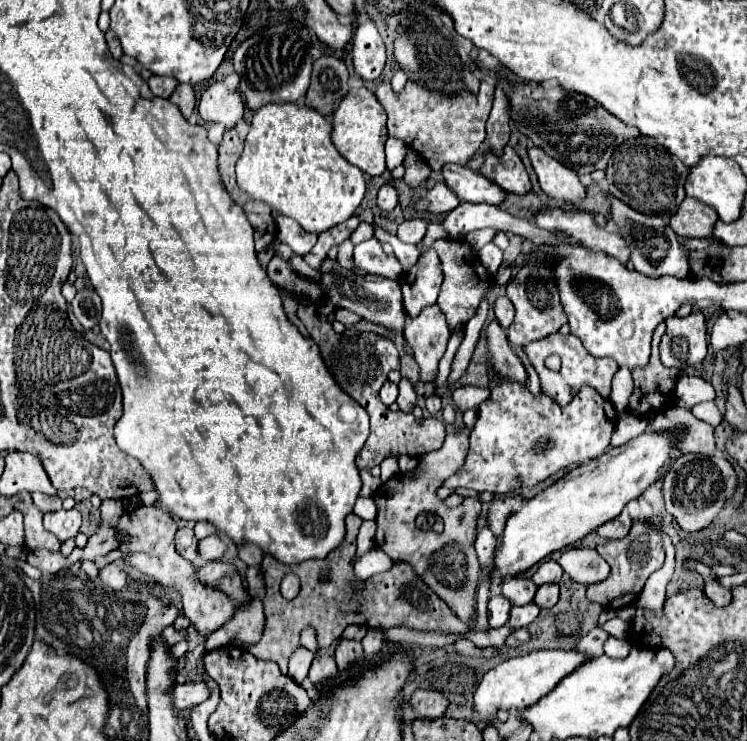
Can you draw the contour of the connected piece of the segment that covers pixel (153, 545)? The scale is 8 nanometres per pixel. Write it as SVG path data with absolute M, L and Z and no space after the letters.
M141 505L135 511L125 511L117 521L115 531L119 537L119 551L123 553L123 561L139 569L141 573L151 575L151 579L159 581L163 587L177 591L181 595L183 615L191 621L191 625L195 625L197 633L209 637L213 631L221 629L233 617L233 603L217 589L199 583L195 579L193 565L187 559L179 557L179 553L175 551L173 535L177 531L177 525L173 523L167 511L155 505Z

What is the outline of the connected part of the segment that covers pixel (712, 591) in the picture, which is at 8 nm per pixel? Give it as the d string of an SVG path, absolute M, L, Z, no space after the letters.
M687 560L685 566L705 577L704 593L715 607L723 607L731 603L731 589L721 587L715 580L716 574L707 565L695 560Z

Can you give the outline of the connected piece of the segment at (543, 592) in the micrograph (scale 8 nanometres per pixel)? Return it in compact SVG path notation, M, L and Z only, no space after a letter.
M541 585L533 603L537 603L541 609L553 607L559 599L559 585Z

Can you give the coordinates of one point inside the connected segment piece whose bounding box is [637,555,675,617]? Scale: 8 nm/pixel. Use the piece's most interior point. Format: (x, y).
(652, 598)

